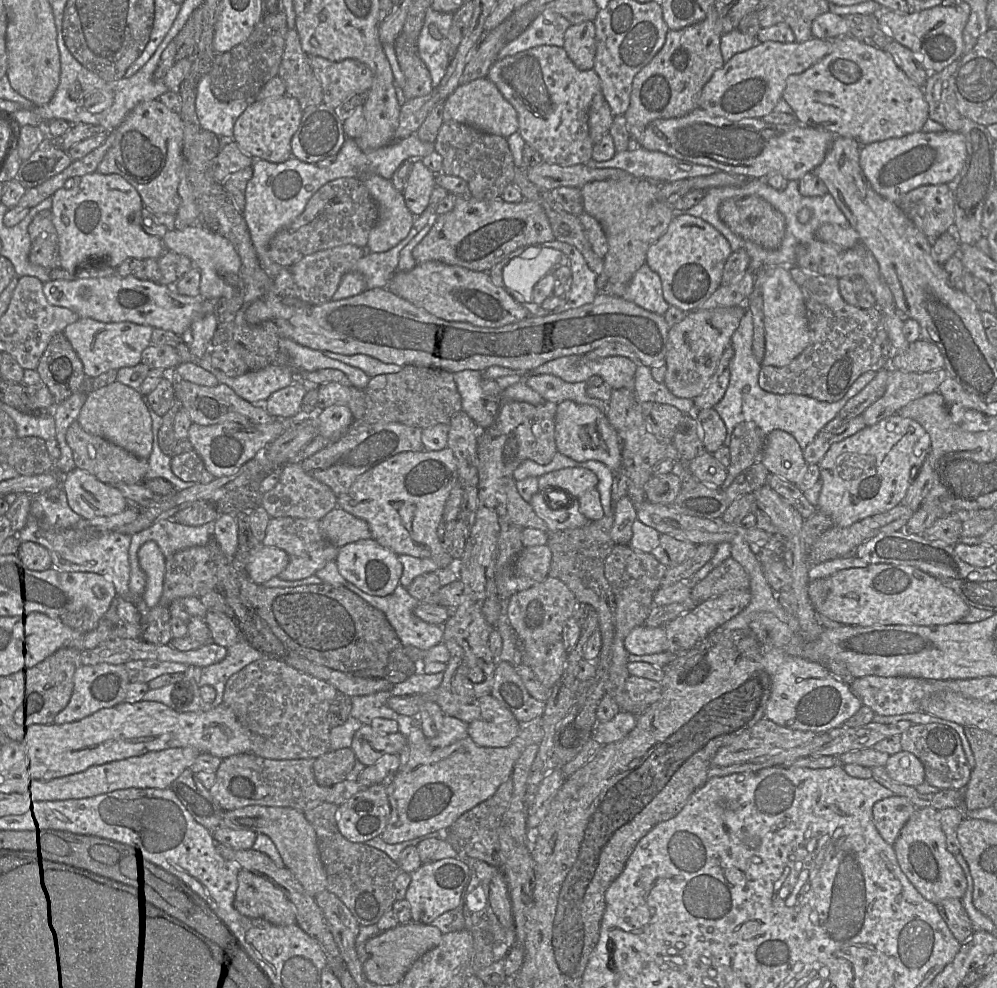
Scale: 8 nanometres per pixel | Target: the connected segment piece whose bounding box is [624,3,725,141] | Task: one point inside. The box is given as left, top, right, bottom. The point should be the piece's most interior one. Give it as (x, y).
(670, 85)

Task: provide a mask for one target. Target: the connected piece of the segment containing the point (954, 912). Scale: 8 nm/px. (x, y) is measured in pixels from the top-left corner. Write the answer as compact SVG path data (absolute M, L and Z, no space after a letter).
M947 898L936 905L941 917L958 942L968 941L974 929L961 899Z

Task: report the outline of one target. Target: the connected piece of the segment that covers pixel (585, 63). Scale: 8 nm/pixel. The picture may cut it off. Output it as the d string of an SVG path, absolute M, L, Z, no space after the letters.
M594 21L571 24L564 34L564 49L582 71L594 69L596 56L596 29Z

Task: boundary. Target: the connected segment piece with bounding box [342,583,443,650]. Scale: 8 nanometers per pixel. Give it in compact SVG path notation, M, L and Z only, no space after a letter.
M346 583L346 586L342 587L354 592L355 595L360 597L367 604L381 611L391 627L394 629L397 637L404 647L414 646L421 650L428 650L440 643L443 643L443 625L429 624L418 618L414 614L414 609L418 605L419 601L413 598L407 592L406 588L400 584L391 594L383 597L366 594L351 583Z

